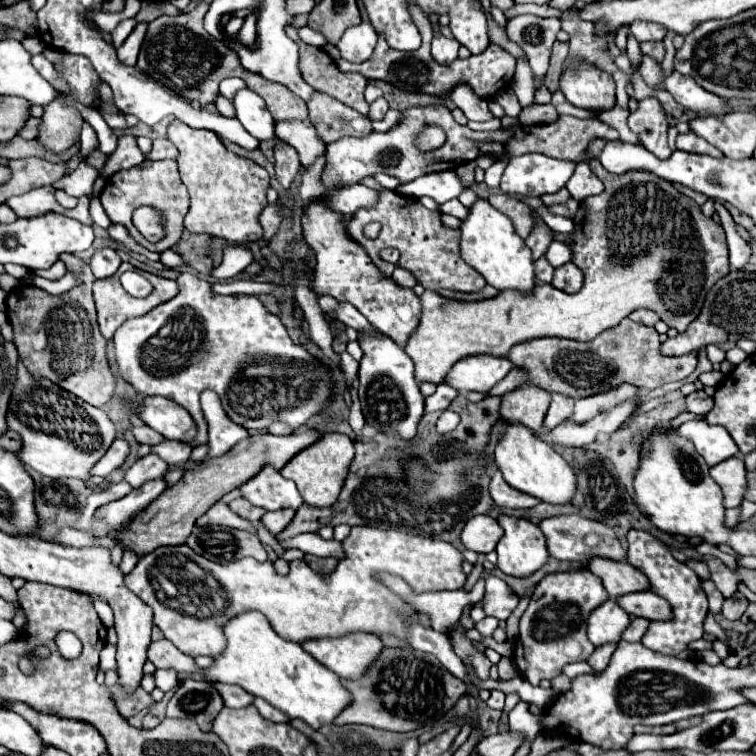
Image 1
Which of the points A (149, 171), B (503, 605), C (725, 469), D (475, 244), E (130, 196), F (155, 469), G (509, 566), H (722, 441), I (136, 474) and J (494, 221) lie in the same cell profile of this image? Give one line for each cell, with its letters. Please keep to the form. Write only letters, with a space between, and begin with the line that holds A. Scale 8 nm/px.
A E
B
C
D J
F I
G
H

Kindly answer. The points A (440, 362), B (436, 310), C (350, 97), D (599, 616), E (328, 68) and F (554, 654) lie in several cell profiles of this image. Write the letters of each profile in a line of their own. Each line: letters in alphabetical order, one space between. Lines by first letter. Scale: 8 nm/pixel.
A B
C E
D
F

